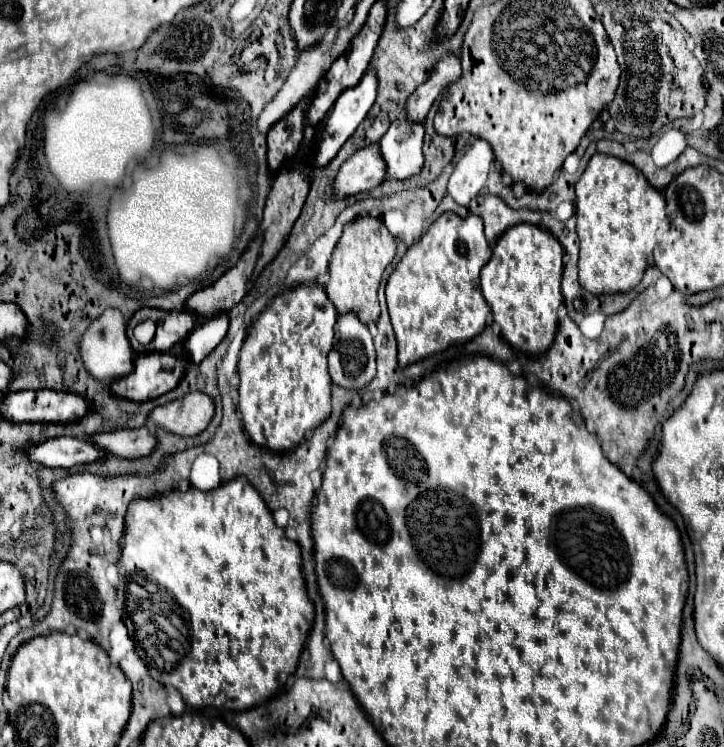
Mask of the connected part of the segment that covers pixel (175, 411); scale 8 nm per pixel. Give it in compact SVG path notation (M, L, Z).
M191 391L181 399L155 407L149 425L169 429L177 435L191 437L201 433L213 417L213 399L203 391Z

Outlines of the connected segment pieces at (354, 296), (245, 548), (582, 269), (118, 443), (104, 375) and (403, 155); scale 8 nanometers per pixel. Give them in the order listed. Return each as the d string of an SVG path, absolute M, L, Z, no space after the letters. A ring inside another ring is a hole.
M363 215L351 221L349 225L345 225L343 235L333 251L333 257L329 263L329 281L325 285L327 297L337 307L339 315L355 313L365 325L377 321L379 317L377 289L379 289L385 267L395 257L395 243L397 243L395 237L387 231L381 219Z
M235 477L233 481L221 483L213 491L199 491L191 487L187 491L173 491L167 497L135 499L129 505L129 511L125 515L125 545L121 549L121 559L117 567L121 577L119 593L125 601L125 615L127 615L125 625L129 627L129 633L135 641L137 655L149 667L151 675L159 683L167 687L175 687L183 695L187 705L247 711L251 707L257 707L269 701L269 697L275 697L277 693L281 693L285 689L287 679L295 675L299 657L305 649L305 641L309 637L309 631L315 619L315 607L307 597L307 587L301 573L301 549L297 541L287 539L285 529L275 525L271 509L265 505L263 497L257 493L257 489L251 487L251 483L245 477Z
M595 153L583 171L583 175L575 183L575 217L577 217L577 233L581 239L579 251L579 283L593 295L607 295L607 293L627 293L639 285L649 257L665 235L669 227L669 217L665 209L665 197L661 191L653 189L645 175L627 161L621 161L613 155Z
M147 427L99 433L91 437L91 441L101 449L105 449L111 457L121 457L121 459L147 457L157 447L157 435L151 433Z
M105 309L99 317L95 317L91 321L91 325L87 327L87 331L81 335L79 339L79 355L81 361L85 365L85 369L95 377L95 379L117 379L117 377L125 377L133 371L133 357L137 357L137 353L133 353L133 347L129 345L129 337L125 333L127 329L127 321L123 317L123 313L119 309Z
M393 121L379 141L381 157L385 161L385 179L407 179L417 175L423 167L423 125Z

